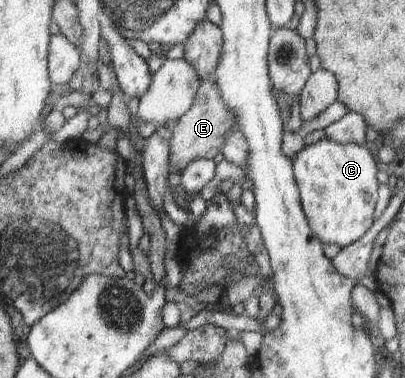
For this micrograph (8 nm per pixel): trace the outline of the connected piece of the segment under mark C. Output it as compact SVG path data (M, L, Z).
M324 138L305 146L292 167L304 215L321 244L344 249L367 233L374 223L380 184L377 163L364 146L337 144Z

